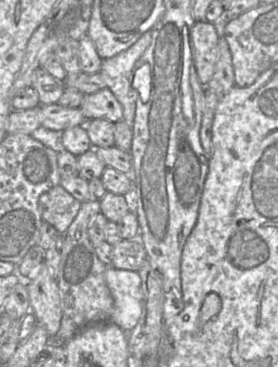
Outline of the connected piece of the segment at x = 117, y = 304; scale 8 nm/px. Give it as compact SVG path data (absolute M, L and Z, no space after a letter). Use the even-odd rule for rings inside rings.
M107 266L104 278L113 298L109 321L130 332L137 325L144 308L140 275L136 271Z

